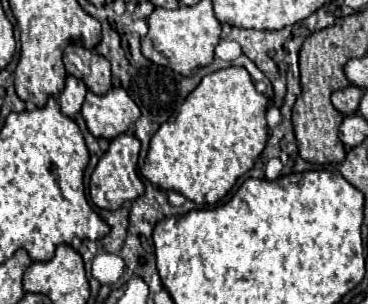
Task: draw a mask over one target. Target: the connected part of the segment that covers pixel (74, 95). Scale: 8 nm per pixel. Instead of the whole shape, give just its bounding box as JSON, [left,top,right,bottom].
[58,76,88,118]

